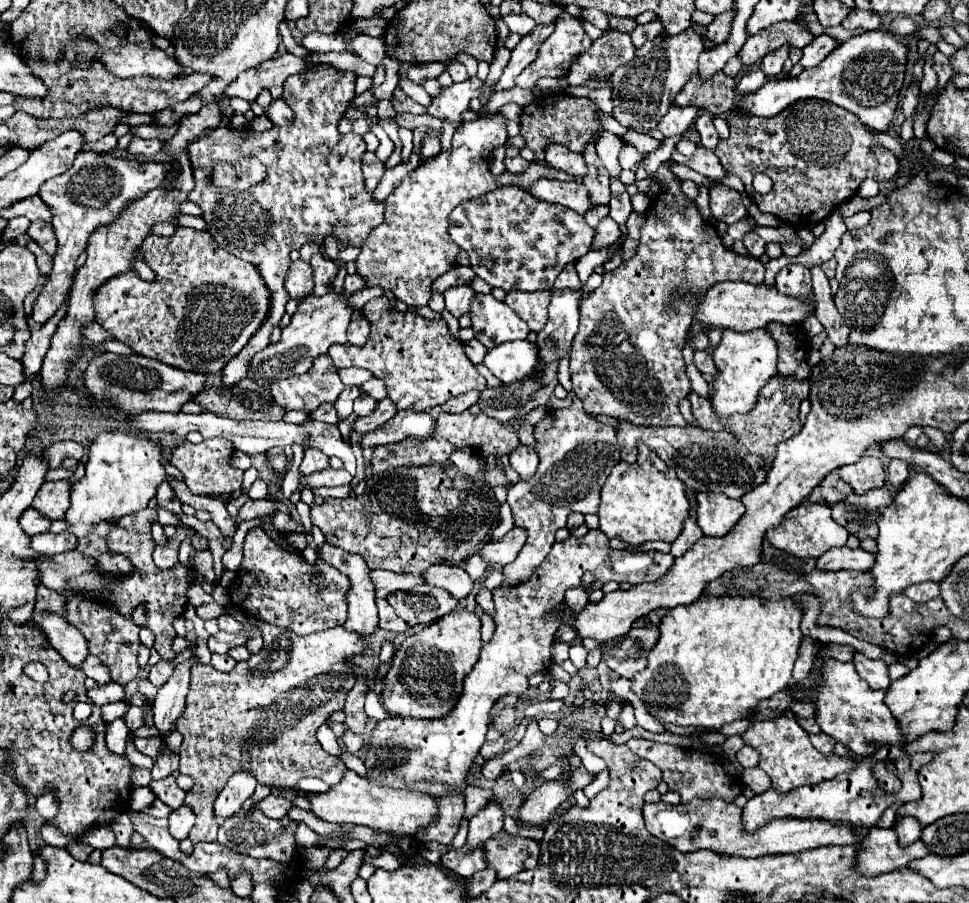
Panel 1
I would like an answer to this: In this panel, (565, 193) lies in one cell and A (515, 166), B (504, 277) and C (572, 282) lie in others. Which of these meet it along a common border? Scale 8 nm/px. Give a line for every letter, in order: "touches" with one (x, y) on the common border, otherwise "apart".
A: apart
B: touches (555, 203)
C: apart

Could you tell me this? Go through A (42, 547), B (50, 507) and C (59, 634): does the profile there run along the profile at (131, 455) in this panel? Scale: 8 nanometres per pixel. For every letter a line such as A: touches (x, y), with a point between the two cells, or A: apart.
A: touches (72, 533)
B: touches (69, 502)
C: apart

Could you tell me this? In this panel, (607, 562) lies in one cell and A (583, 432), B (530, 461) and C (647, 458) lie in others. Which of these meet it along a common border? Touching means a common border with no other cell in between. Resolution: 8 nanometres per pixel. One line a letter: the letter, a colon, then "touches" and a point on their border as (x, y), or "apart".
A: touches (532, 572)
B: apart
C: touches (603, 533)

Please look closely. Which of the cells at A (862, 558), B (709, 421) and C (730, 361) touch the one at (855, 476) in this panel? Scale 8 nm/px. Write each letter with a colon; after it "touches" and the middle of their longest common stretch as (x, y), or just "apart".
A: apart
B: apart
C: apart

